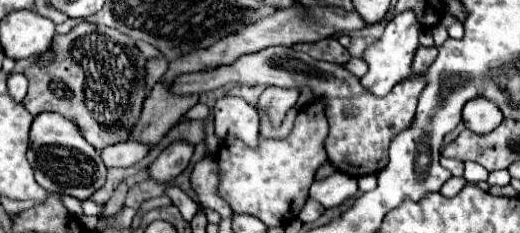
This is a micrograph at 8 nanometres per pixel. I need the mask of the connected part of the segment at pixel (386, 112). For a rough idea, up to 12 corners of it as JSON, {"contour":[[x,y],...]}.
{"contour":[[286,46],[178,76],[176,94],[224,84],[310,86],[328,104],[330,164],[378,174],[410,128],[422,80],[386,98],[340,64]]}

